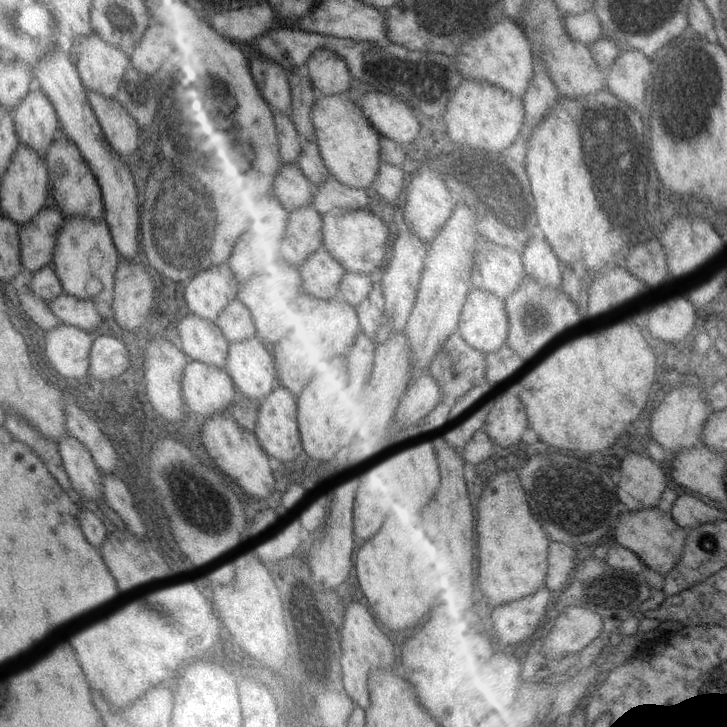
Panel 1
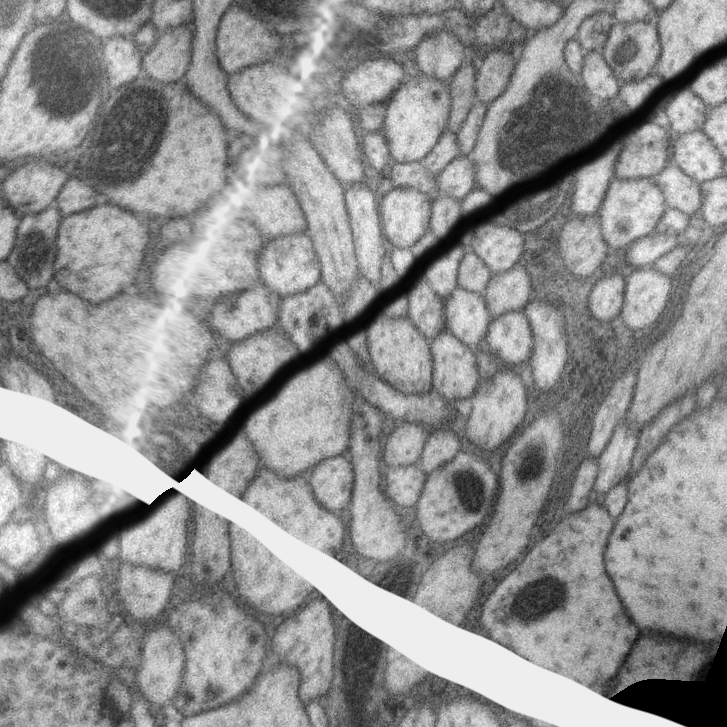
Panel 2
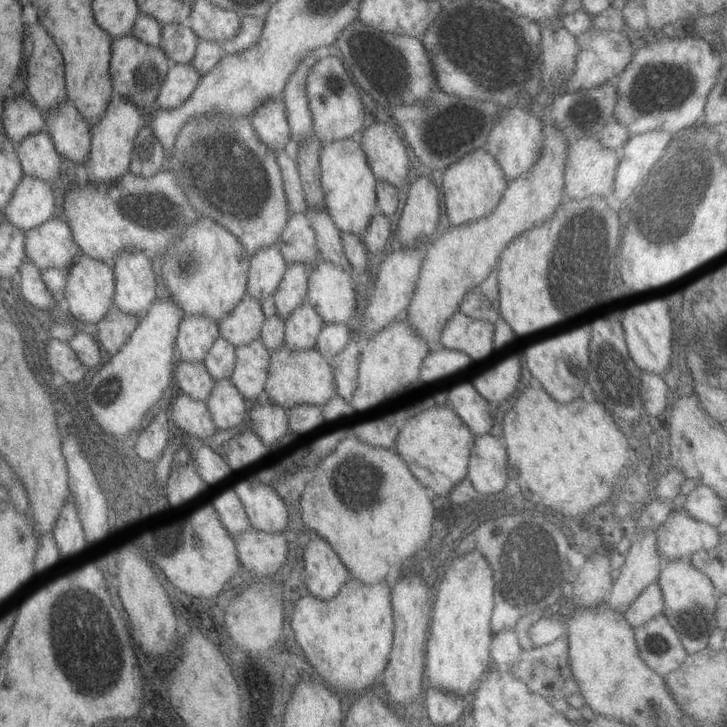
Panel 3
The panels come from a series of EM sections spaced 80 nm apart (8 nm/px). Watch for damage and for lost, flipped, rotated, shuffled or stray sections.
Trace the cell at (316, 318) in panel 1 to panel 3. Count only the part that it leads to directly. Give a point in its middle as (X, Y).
(305, 378)

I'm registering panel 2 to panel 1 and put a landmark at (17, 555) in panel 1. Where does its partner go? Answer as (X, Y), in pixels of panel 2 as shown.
(692, 526)

